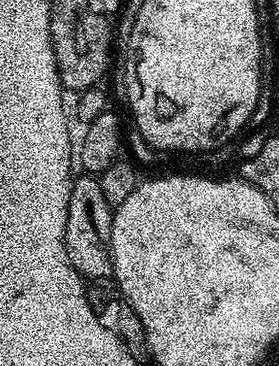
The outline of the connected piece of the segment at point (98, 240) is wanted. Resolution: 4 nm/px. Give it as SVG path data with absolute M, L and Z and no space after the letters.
M82 174L73 181L64 245L70 264L85 280L96 282L112 276L112 213L112 206L106 202L97 177Z

